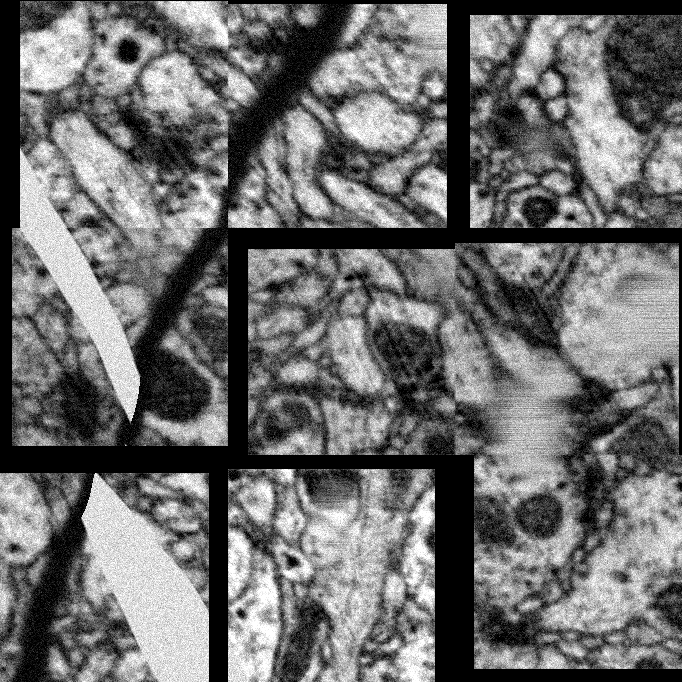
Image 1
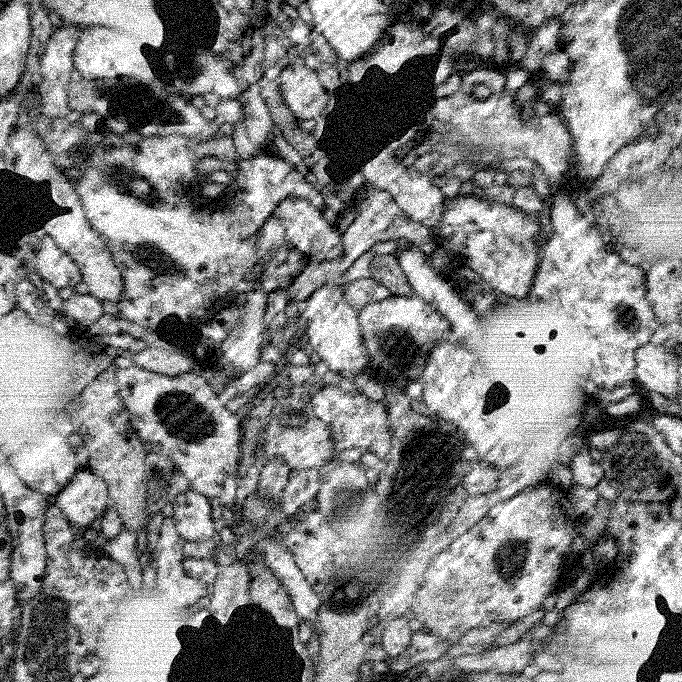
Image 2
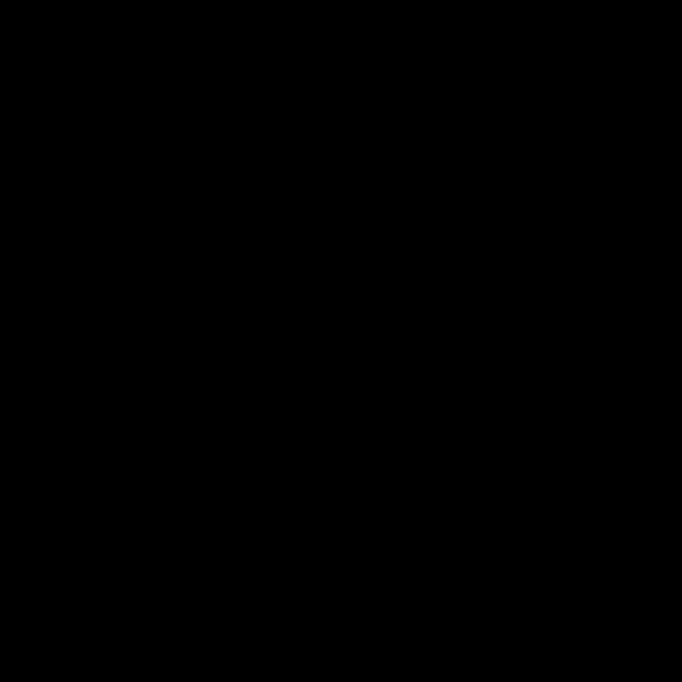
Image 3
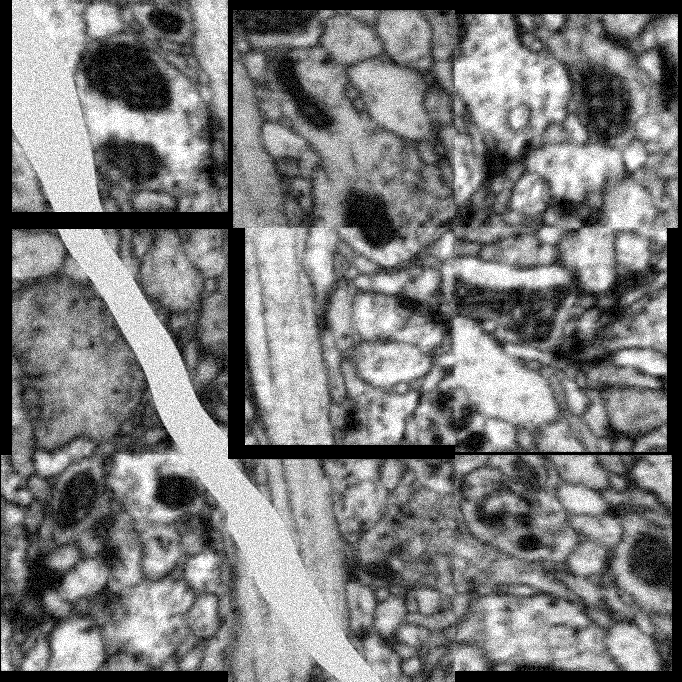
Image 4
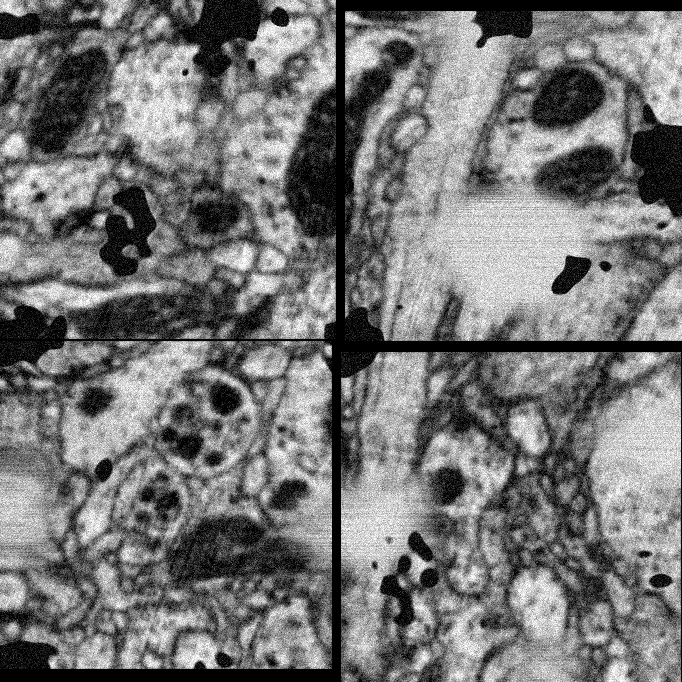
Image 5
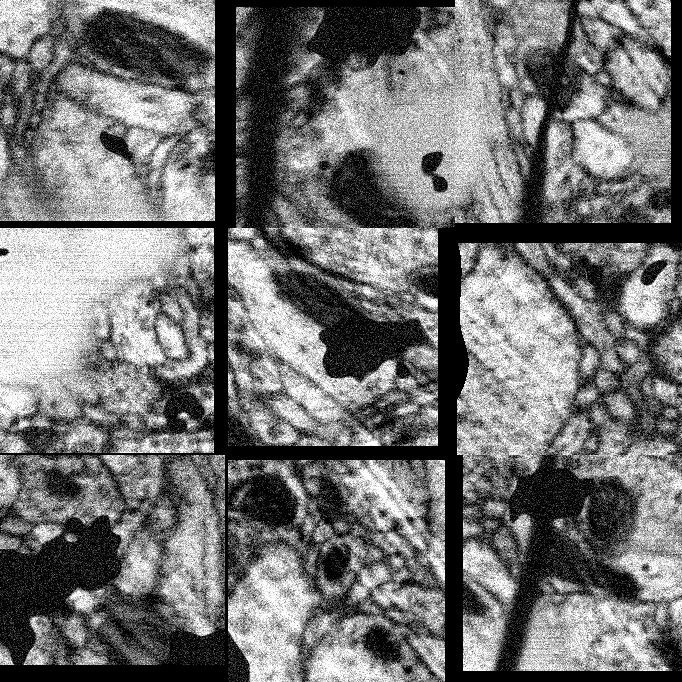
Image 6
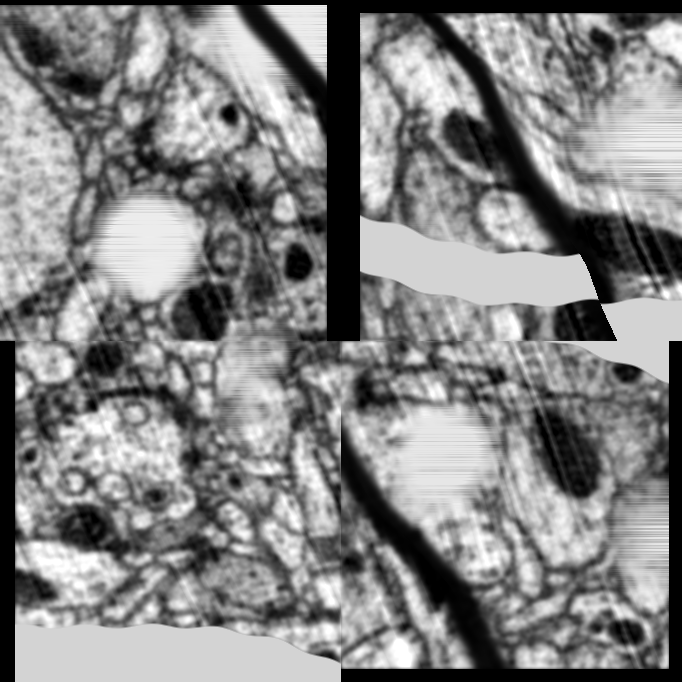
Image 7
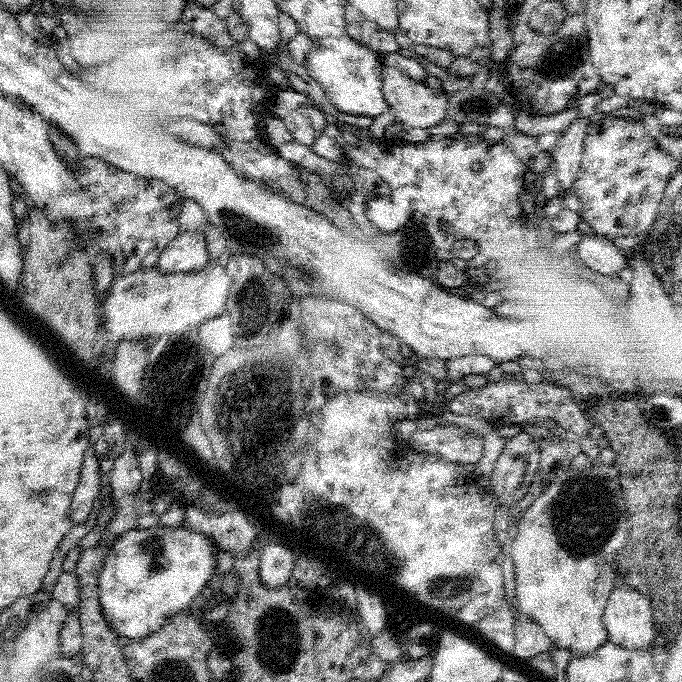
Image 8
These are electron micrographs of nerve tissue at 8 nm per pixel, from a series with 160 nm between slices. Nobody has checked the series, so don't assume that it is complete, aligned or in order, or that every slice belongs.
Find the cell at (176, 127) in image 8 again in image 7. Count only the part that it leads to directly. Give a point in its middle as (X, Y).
(552, 120)

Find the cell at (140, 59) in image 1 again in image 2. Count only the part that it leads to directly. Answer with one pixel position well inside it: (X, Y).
(56, 63)

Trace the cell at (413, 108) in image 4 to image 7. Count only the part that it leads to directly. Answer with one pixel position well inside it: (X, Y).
(681, 35)

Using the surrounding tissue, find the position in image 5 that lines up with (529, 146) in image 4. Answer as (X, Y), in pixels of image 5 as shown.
(128, 143)

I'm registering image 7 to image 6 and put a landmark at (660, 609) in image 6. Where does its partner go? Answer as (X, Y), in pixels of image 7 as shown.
(75, 608)

